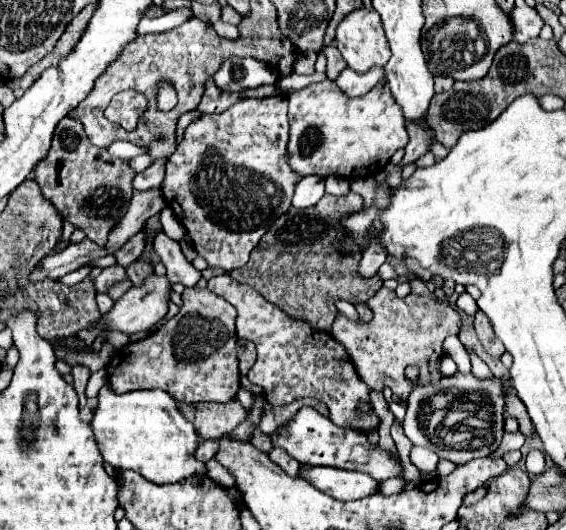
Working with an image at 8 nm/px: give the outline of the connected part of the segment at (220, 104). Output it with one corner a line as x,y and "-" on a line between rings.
208,80
206,84
206,92
198,104
198,112
202,114
214,114
214,112
224,112
230,106
234,106
236,102
248,98
246,92
222,92
220,88
216,88
214,80

